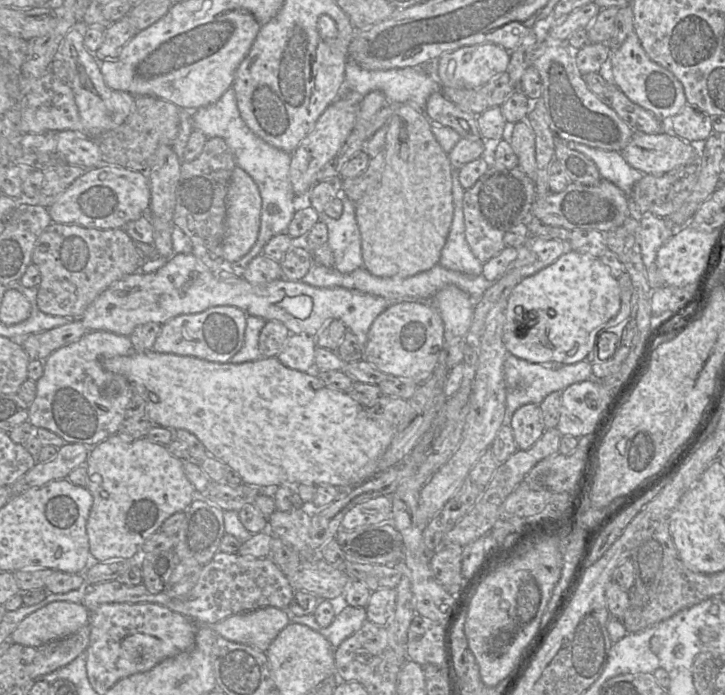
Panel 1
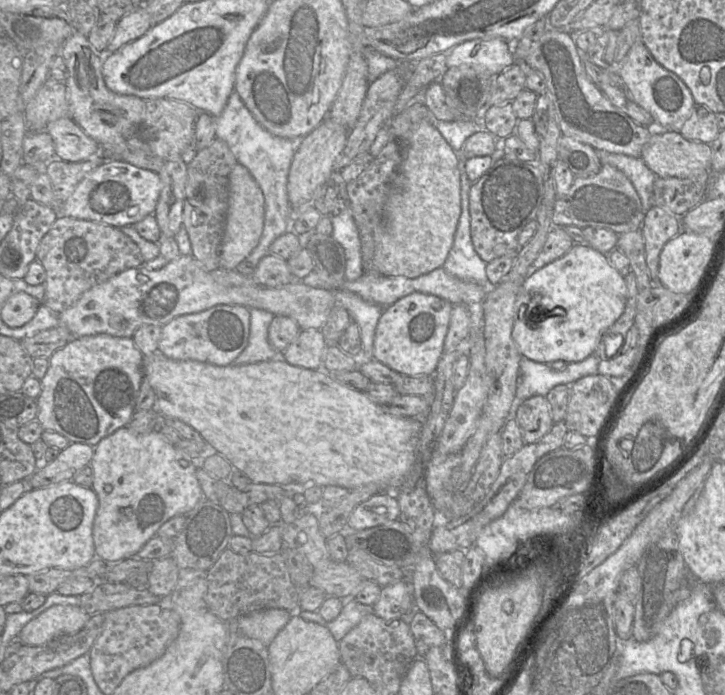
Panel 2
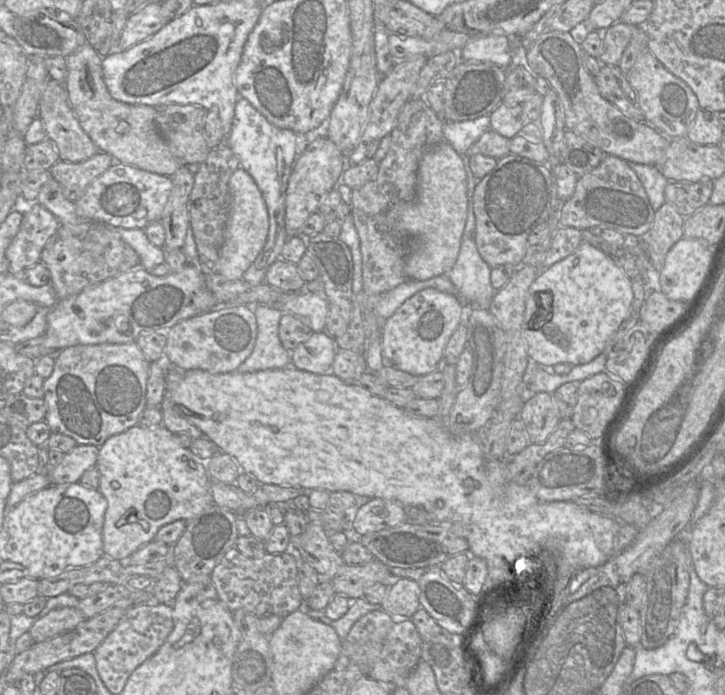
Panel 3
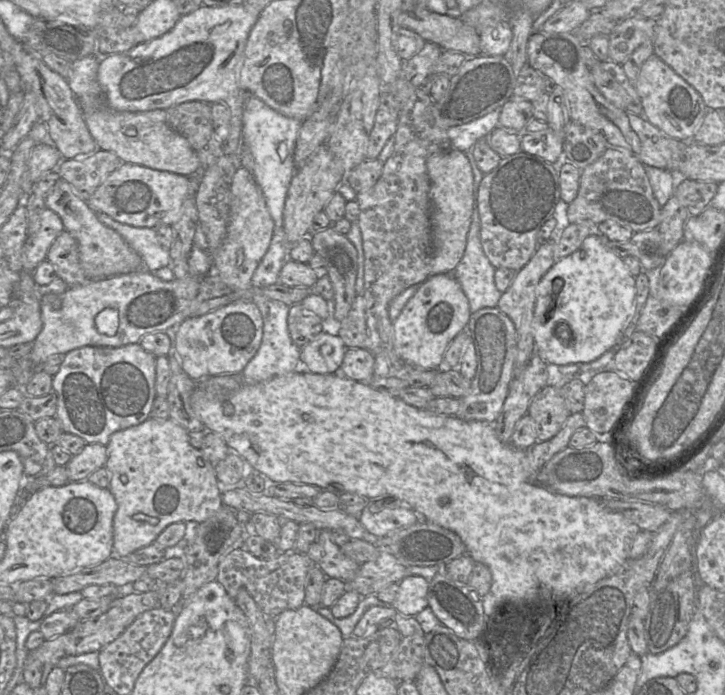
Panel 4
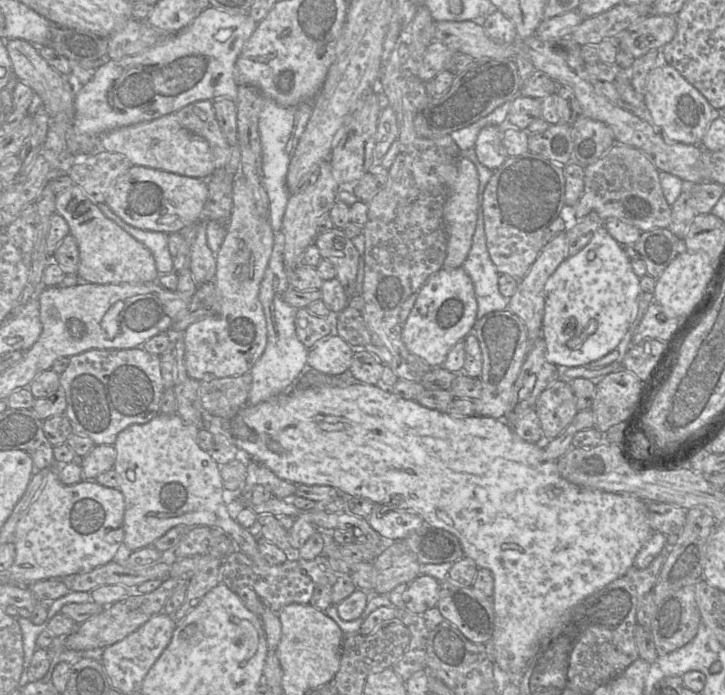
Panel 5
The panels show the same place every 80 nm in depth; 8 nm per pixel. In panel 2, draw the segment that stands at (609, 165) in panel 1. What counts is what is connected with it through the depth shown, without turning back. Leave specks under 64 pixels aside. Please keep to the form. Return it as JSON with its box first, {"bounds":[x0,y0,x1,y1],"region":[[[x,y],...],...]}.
{"bounds":[597,150,657,209],"region":[[[598,150],[597,154],[602,165],[611,165],[626,175],[636,189],[645,209],[653,206],[653,185],[657,175],[649,169],[641,158],[603,150]]]}

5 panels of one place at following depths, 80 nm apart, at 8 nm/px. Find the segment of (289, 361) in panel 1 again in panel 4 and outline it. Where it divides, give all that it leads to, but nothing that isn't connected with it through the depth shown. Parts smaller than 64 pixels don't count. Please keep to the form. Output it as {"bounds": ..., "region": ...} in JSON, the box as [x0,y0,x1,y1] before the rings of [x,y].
{"bounds":[300,330,347,374],"region":[[[323,330],[300,348],[300,361],[312,373],[332,374],[340,368],[347,347],[339,336]]]}

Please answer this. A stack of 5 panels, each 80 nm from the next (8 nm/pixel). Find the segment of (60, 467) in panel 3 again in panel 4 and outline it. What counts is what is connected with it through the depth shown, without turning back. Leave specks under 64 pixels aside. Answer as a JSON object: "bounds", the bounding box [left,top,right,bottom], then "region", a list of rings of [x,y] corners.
{"bounds":[65,444,107,482],"region":[[[87,444],[84,449],[65,465],[69,482],[85,481],[96,470],[105,467],[107,450],[101,444]]]}

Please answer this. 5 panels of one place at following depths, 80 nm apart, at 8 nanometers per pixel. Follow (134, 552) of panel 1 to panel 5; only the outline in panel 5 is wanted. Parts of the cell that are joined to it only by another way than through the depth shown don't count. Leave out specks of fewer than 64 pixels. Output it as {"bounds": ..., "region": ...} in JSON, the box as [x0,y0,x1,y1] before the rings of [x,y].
{"bounds":[113,413,270,566],"region":[[[158,413],[144,424],[132,424],[122,430],[113,444],[116,460],[113,469],[119,474],[119,487],[125,501],[123,519],[124,538],[122,546],[129,552],[152,546],[166,532],[175,526],[219,527],[235,541],[238,551],[243,552],[259,566],[270,565],[261,556],[257,539],[242,527],[230,514],[223,501],[223,483],[218,465],[208,452],[197,444],[199,429],[186,424],[176,413],[165,415]]]}

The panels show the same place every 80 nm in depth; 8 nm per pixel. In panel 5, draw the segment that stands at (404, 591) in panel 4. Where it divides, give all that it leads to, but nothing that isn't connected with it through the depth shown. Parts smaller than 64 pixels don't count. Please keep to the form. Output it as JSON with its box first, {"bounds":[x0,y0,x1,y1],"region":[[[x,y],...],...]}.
{"bounds":[403,575,440,614],"region":[[[419,575],[408,583],[403,594],[404,608],[414,614],[423,614],[437,606],[440,582],[430,575]]]}

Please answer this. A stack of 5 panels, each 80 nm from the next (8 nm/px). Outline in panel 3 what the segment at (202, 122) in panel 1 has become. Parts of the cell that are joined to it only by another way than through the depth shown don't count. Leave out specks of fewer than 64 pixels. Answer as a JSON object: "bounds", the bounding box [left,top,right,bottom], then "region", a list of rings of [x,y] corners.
{"bounds":[225,97,301,285],"region":[[[239,97],[232,129],[225,143],[239,159],[240,166],[254,179],[260,189],[269,216],[266,243],[254,262],[244,272],[242,279],[252,285],[265,283],[268,268],[280,258],[282,248],[288,238],[285,228],[285,201],[289,176],[296,158],[301,151],[301,136],[289,129],[271,124],[248,100]]]}

